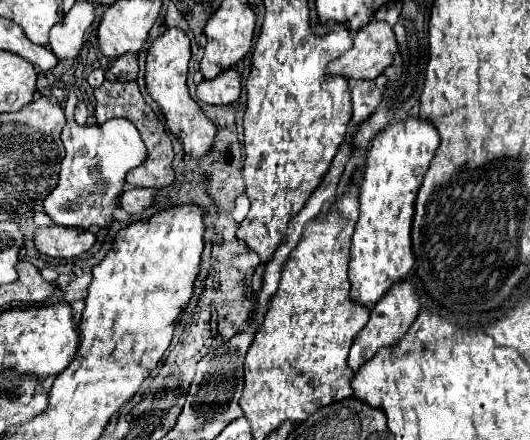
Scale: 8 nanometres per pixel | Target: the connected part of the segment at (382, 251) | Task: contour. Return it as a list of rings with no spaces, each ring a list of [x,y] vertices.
[[[409,116],[407,120],[389,124],[371,140],[361,182],[361,210],[351,238],[349,262],[351,298],[367,308],[371,308],[391,288],[391,284],[403,280],[415,264],[411,250],[415,198],[437,146],[439,132],[431,122],[421,120],[419,116]]]

